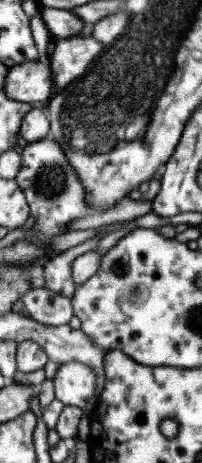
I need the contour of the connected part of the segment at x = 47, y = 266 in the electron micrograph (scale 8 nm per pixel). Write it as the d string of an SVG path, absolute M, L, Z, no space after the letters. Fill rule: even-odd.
M97 237L93 240L87 240L83 243L70 247L64 252L60 252L53 258L50 258L43 266L42 280L44 280L44 288L50 290L50 292L56 292L60 296L66 296L66 298L72 298L74 294L74 280L70 276L72 270L72 260L79 254L88 252L96 248L96 243L101 240L102 237Z

